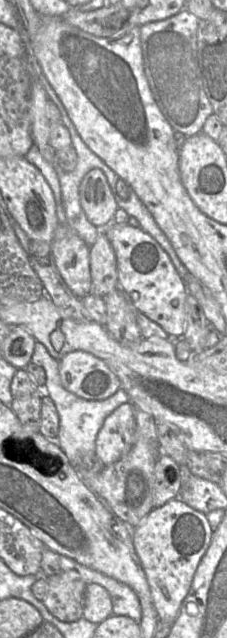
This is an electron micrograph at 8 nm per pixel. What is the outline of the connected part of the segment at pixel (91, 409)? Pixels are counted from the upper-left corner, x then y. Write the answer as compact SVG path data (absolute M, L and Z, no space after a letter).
M38 341L35 343L31 363L44 368L46 382L40 391L52 399L59 415L59 433L55 441L65 453L69 462L73 466L78 467L85 454L95 452L96 437L105 418L117 407L129 402L130 398L123 388L120 388L115 394L105 400L86 400L66 390L61 384L59 360L54 359L46 347Z

